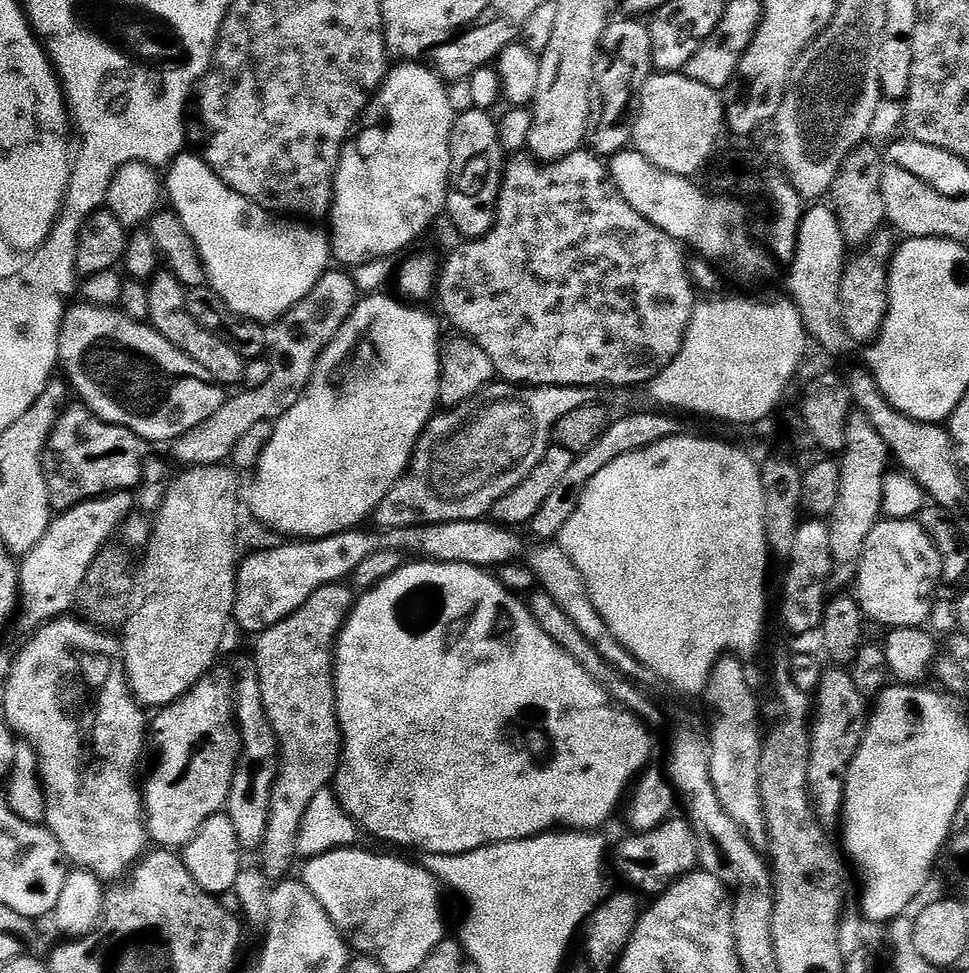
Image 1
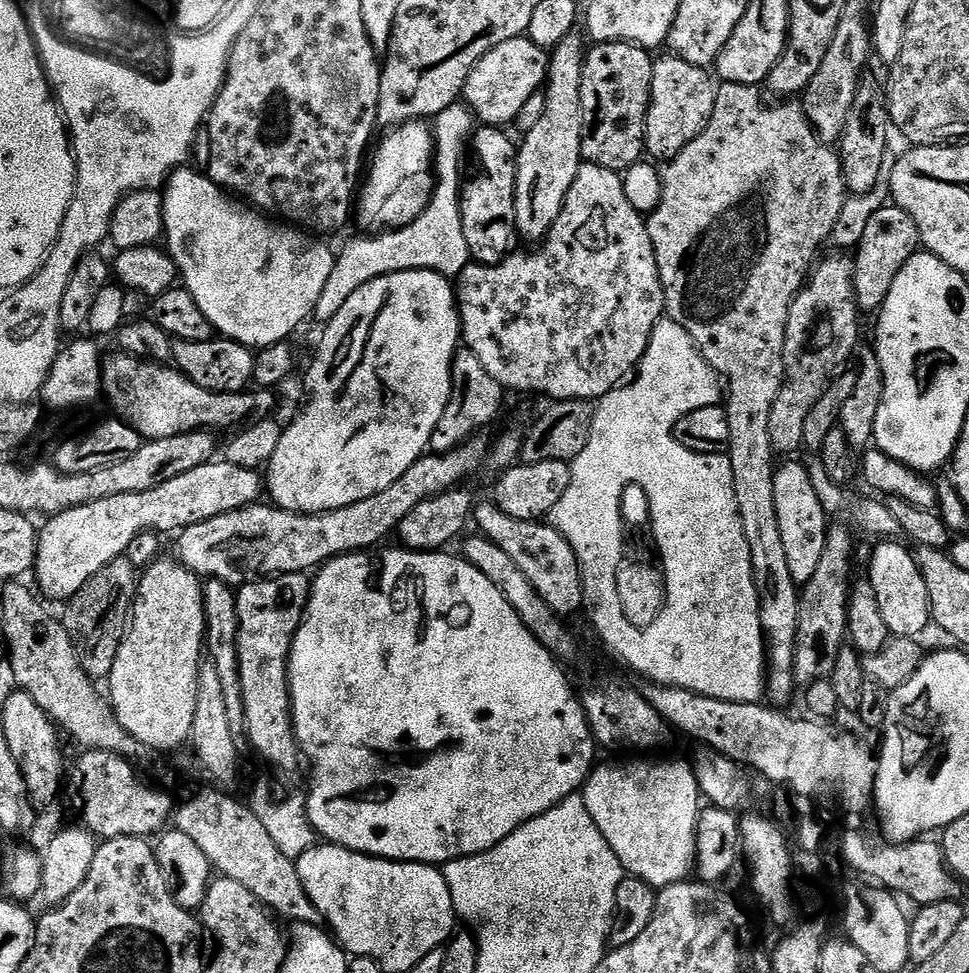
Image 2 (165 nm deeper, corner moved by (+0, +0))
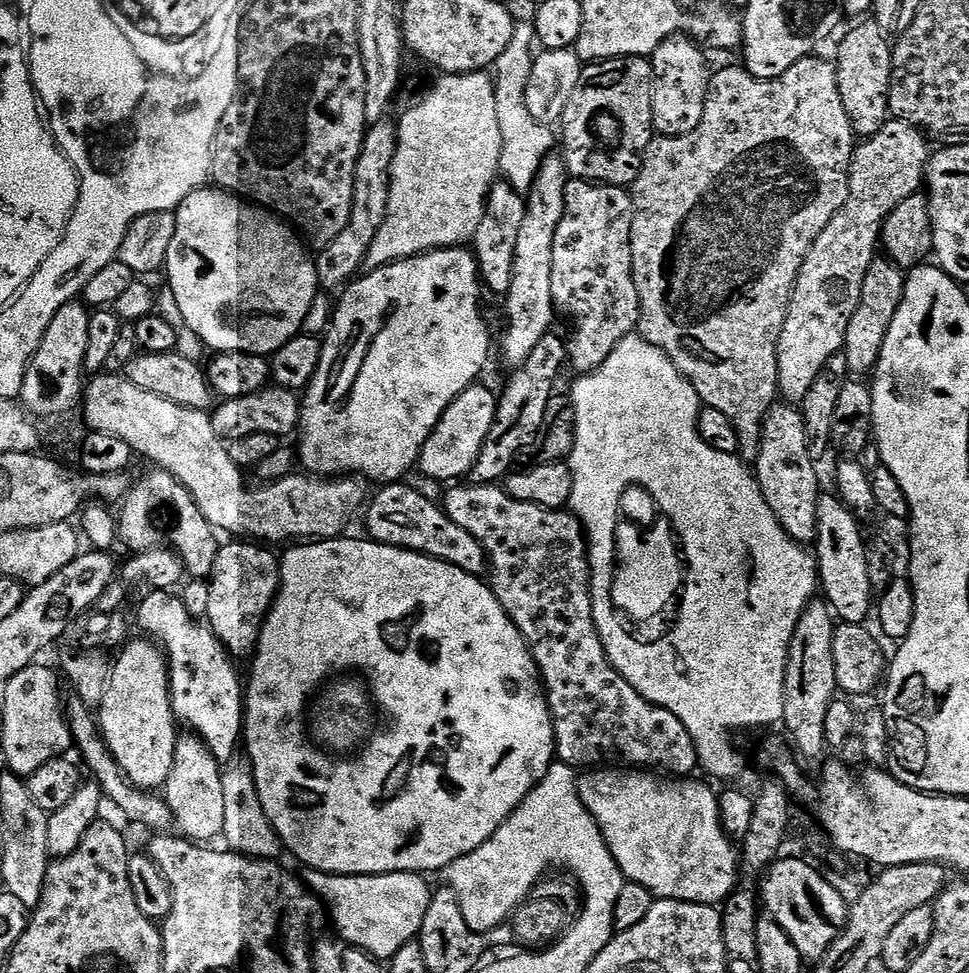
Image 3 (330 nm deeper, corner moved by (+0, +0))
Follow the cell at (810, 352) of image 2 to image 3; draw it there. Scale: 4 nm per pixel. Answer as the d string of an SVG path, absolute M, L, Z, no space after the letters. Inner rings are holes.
M889 119L888 123L882 126L882 130L878 130L873 136L861 139L857 143L852 154L852 165L848 171L848 197L846 202L839 210L836 216L830 218L830 226L826 226L826 230L822 230L822 234L818 234L816 241L810 246L810 250L806 254L806 258L802 262L802 270L798 270L798 278L792 283L792 293L790 294L790 302L786 310L786 322L782 326L782 334L778 338L778 386L780 387L779 395L783 397L789 404L797 406L803 405L806 394L810 394L810 386L814 384L818 377L824 375L828 364L832 359L839 357L844 351L844 343L846 342L846 326L850 322L850 318L854 314L854 310L858 310L858 302L862 298L862 282L866 282L866 270L870 270L872 261L877 259L878 249L881 247L880 232L884 229L884 220L895 210L902 202L902 198L910 198L910 194L921 191L922 185L926 180L926 169L930 159L930 140L920 129L907 124L905 120Z

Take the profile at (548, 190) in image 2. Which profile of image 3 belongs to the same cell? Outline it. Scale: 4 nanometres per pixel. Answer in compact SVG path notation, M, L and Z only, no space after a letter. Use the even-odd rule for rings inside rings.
M549 154L541 162L536 177L526 193L528 213L522 218L522 230L518 230L518 246L514 249L514 270L510 278L508 300L504 312L508 315L508 325L500 340L500 352L509 369L522 366L534 346L549 335L554 317L552 291L550 290L550 270L554 270L554 234L558 234L558 222L564 217L564 195L569 182L568 168L560 154Z

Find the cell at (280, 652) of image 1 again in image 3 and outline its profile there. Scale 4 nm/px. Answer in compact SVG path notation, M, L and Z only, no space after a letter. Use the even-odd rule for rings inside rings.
M232 542L219 549L216 560L212 564L212 574L207 581L210 594L210 606L206 617L216 637L224 643L233 657L251 657L257 651L260 643L260 629L264 627L264 621L268 619L272 605L276 603L276 596L280 593L280 560L271 552L271 547L261 546L256 542Z

